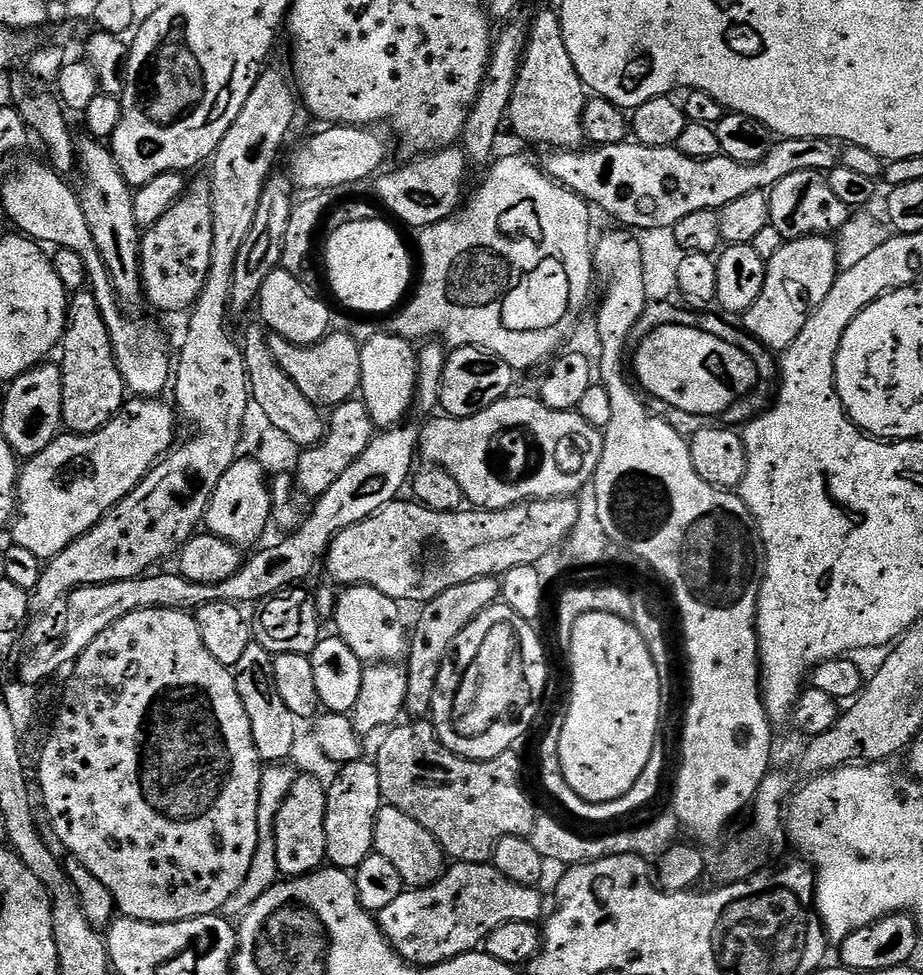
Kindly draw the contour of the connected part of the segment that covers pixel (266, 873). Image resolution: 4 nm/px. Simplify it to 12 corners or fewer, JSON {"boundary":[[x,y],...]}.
{"boundary":[[291,763],[263,769],[258,846],[242,886],[224,903],[245,912],[281,879],[276,815],[296,781]]}

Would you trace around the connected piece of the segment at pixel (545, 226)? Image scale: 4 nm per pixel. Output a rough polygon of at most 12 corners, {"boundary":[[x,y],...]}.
{"boundary":[[502,156],[419,233],[391,331],[543,365],[594,284],[588,201]]}

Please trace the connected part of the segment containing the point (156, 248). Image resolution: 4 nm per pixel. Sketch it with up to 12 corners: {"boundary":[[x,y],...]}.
{"boundary":[[187,185],[140,241],[142,296],[195,304],[214,242],[212,186]]}

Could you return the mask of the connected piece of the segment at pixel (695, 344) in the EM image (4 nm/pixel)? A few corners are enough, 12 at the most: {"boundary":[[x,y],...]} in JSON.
{"boundary":[[661,323],[635,345],[661,405],[720,418],[756,386],[736,346]]}

